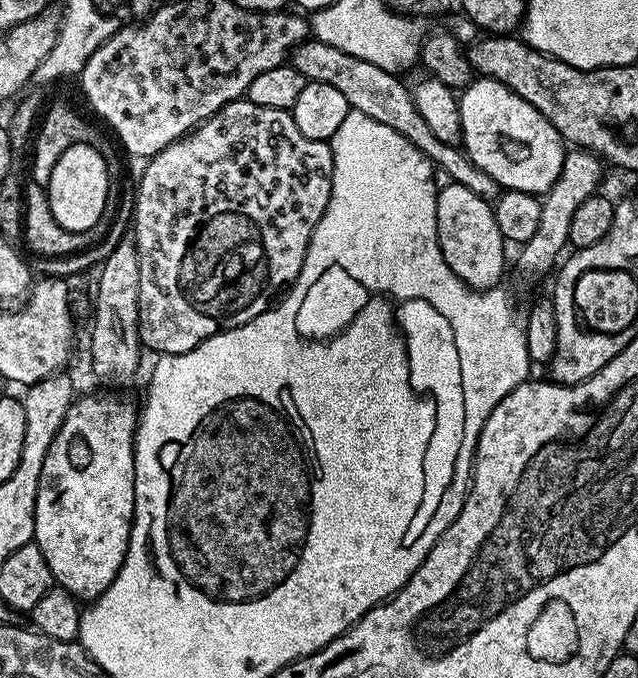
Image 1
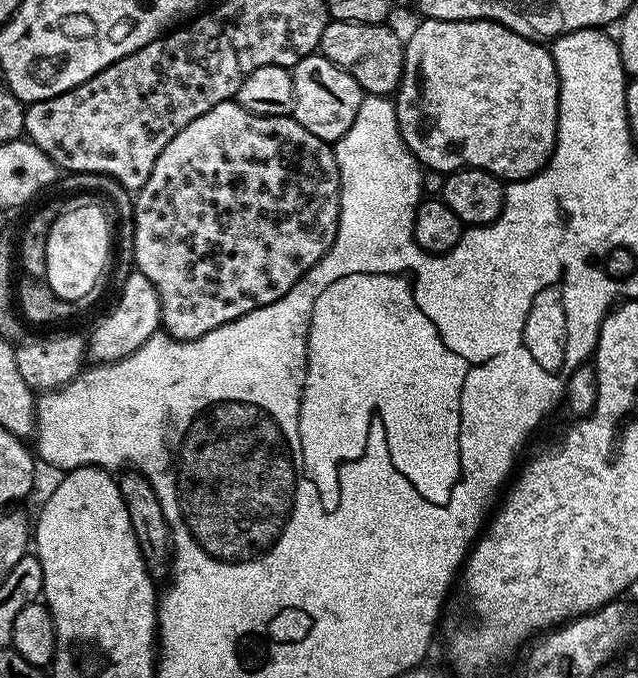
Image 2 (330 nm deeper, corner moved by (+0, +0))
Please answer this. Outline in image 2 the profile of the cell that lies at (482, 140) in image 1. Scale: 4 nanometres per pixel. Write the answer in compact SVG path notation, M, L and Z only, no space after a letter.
M429 20L419 21L421 24L404 40L404 69L400 86L394 93L396 117L402 138L413 156L420 161L425 169L440 171L445 174L462 168L481 168L490 174L499 176L505 182L527 180L535 176L547 165L556 146L556 119L560 117L560 79L554 66L551 51L543 43L526 38L522 34L514 34L501 24L492 20Z

